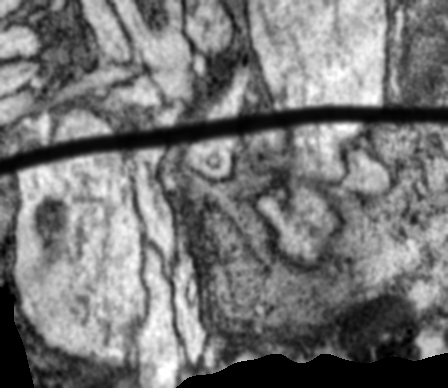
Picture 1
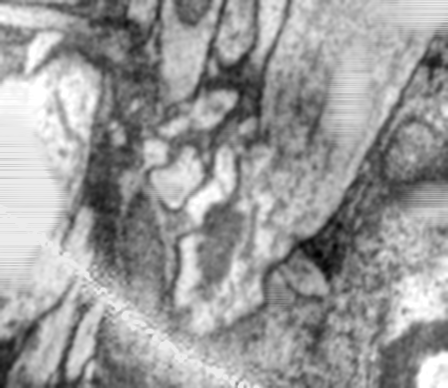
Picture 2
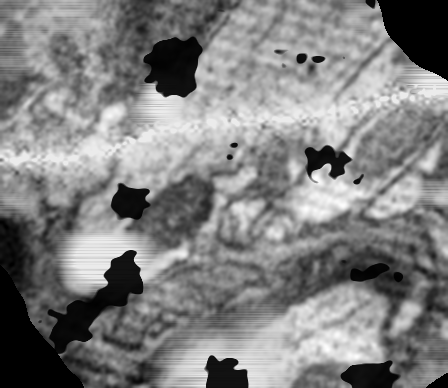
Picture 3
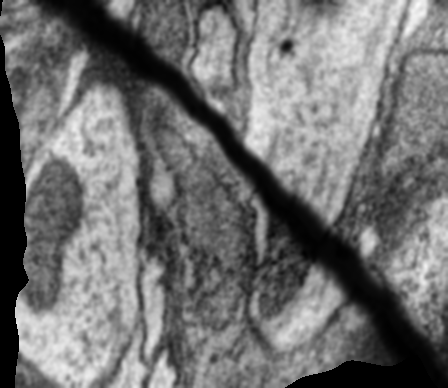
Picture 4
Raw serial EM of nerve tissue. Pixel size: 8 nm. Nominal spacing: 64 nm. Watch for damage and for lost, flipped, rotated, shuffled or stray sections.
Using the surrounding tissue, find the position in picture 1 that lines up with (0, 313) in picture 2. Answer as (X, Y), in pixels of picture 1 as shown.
(102, 351)

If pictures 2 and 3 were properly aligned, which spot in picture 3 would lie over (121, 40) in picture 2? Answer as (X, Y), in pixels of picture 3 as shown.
(387, 222)

